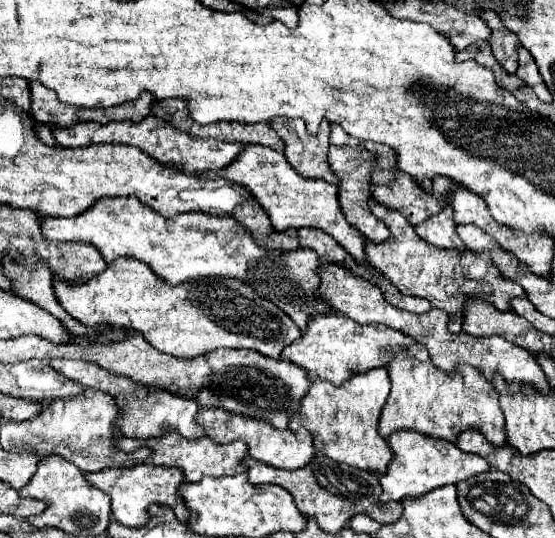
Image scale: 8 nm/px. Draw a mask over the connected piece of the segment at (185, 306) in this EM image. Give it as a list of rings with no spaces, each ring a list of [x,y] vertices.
[[[117,259],[87,283],[71,285],[53,277],[59,303],[83,325],[121,325],[139,331],[153,347],[175,357],[197,357],[225,347],[255,349],[277,359],[285,345],[301,339],[301,329],[271,301],[235,279],[205,277],[171,287],[137,259]]]

